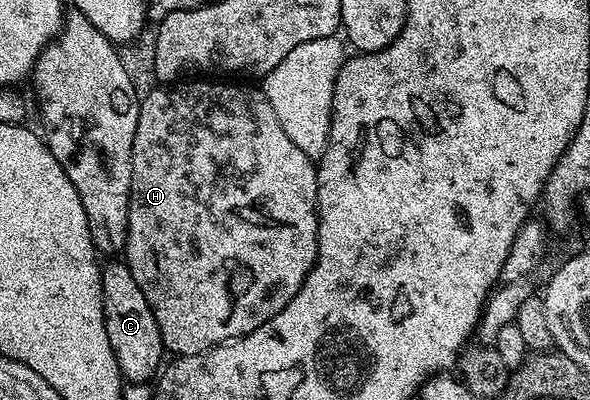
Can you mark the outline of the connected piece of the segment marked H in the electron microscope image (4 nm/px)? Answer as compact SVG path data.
M197 77L194 79L197 79L194 83L178 81L168 85L154 86L154 91L146 99L144 96L140 100L139 125L135 129L135 141L133 142L133 168L131 169L127 237L125 238L125 249L123 252L123 262L131 269L131 277L135 277L139 289L143 289L143 297L147 297L147 305L151 309L151 313L155 313L155 321L159 325L159 333L161 334L161 340L165 343L166 352L172 353L177 357L194 355L200 351L218 347L220 343L227 343L231 339L242 339L247 333L259 329L259 325L263 325L263 321L275 317L275 313L279 313L279 309L283 309L287 305L287 301L291 301L291 297L295 297L295 293L299 293L307 273L311 270L313 264L317 262L317 167L314 160L310 159L307 153L303 153L303 149L299 149L299 145L295 145L295 141L291 141L291 137L287 137L287 133L283 133L283 125L279 125L279 117L275 117L275 109L271 109L271 101L267 101L265 92L260 86L240 87L239 84L233 83L237 81L204 83L201 80L204 78Z

